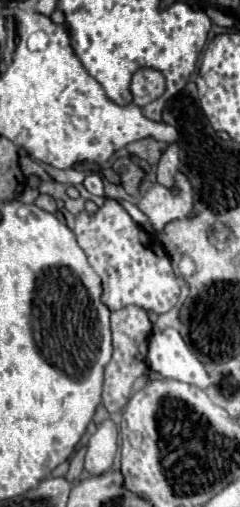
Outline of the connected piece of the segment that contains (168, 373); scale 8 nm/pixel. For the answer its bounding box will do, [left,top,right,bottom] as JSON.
[151,328,209,388]

